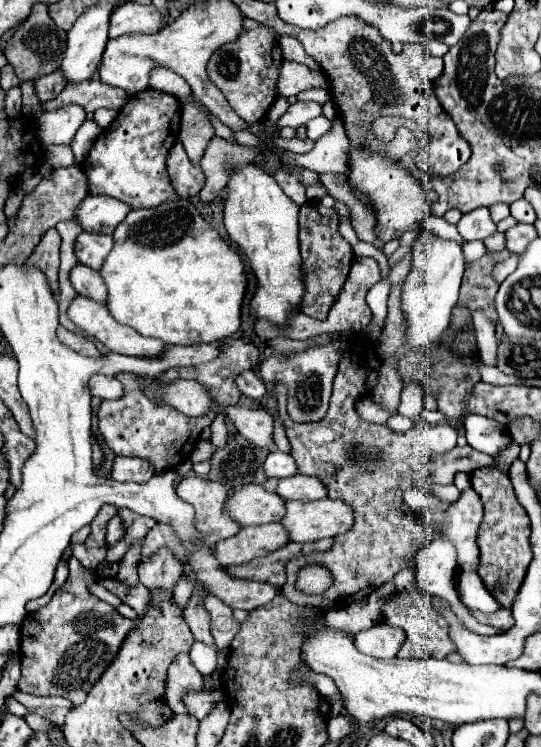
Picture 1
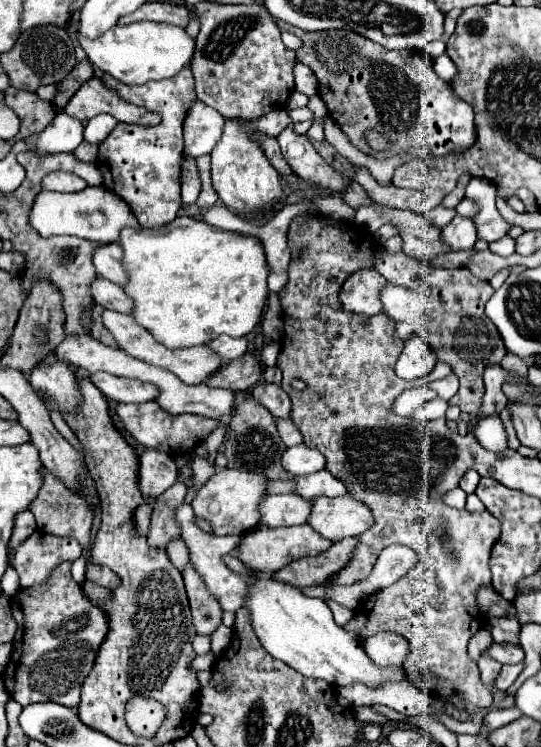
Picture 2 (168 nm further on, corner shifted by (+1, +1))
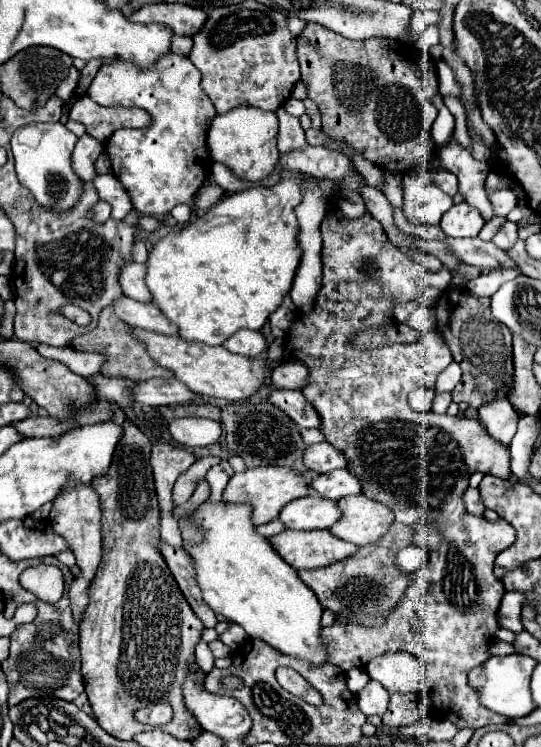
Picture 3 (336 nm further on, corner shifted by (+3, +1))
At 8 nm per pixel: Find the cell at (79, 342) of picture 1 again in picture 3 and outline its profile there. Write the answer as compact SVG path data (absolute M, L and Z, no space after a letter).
M36 345L36 351L40 355L44 355L46 359L56 359L56 361L64 363L70 371L74 371L82 377L90 377L90 375L98 373L102 369L102 363L104 363L104 355L100 355L100 353L82 353L82 351L76 351L72 347Z

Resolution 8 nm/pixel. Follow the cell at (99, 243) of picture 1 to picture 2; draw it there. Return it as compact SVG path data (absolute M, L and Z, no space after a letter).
M118 243L100 245L92 253L92 263L96 267L96 273L102 275L102 277L106 277L106 279L110 279L112 283L124 285L128 277L126 277L122 265L118 263L120 257L122 257L122 247Z

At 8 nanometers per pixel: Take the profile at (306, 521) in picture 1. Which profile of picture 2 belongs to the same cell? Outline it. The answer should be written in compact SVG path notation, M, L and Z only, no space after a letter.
M350 495L314 499L308 519L308 525L330 541L356 537L372 527L372 523L374 517L370 509Z

